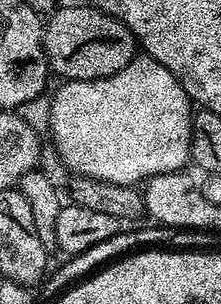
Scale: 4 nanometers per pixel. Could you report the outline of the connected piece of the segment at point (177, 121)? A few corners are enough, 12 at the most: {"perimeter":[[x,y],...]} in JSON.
{"perimeter":[[137,56],[67,80],[51,138],[72,175],[135,186],[188,165],[193,103]]}

